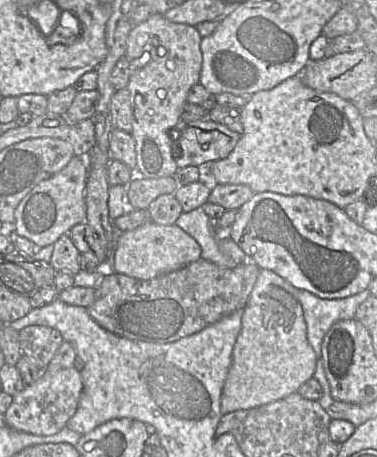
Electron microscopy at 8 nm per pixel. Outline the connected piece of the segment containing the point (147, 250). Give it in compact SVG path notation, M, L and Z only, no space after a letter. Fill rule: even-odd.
M152 220L118 237L114 269L133 278L147 280L180 269L201 258L201 247L195 239L174 225L159 225Z

